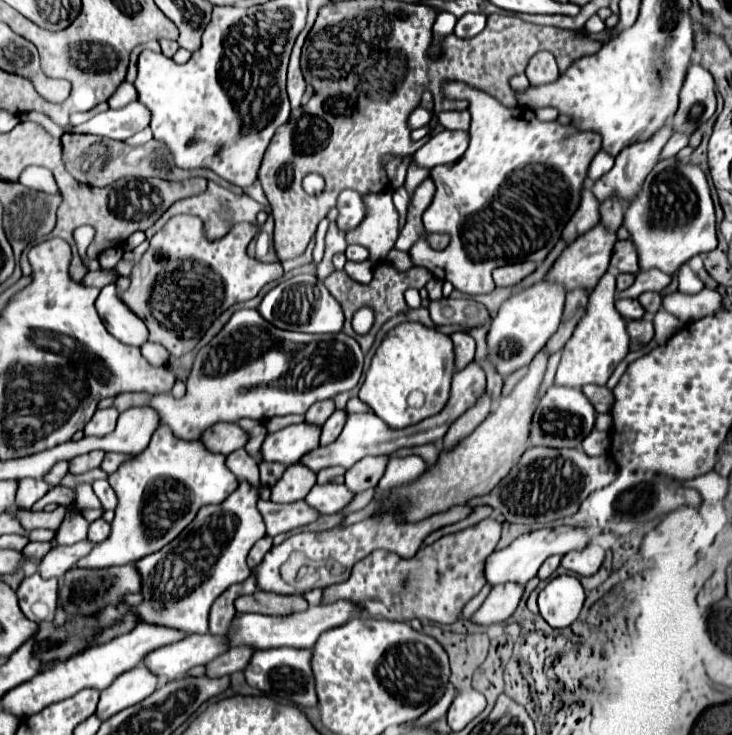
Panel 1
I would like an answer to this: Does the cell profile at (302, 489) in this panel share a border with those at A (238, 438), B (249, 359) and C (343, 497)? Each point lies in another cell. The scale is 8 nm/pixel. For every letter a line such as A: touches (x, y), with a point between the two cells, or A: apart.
A: apart
B: apart
C: touches (309, 491)

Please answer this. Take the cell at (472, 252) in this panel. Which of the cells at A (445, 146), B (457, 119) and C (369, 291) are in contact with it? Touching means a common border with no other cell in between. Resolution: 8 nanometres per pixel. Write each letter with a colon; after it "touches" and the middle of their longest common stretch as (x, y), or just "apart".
A: touches (458, 160)
B: touches (470, 119)
C: touches (425, 268)

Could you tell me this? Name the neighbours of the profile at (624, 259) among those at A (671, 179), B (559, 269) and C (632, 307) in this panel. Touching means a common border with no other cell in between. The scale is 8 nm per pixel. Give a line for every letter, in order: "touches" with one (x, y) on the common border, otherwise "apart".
A: touches (637, 253)
B: touches (612, 253)
C: apart

